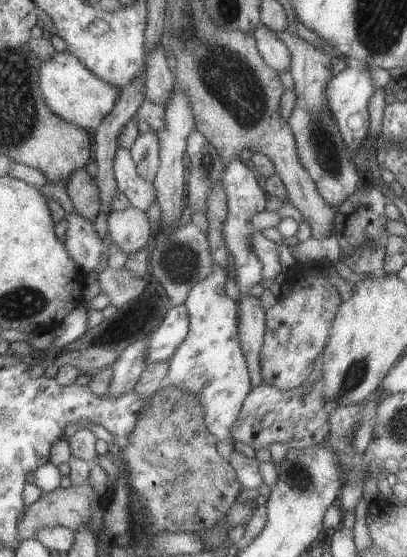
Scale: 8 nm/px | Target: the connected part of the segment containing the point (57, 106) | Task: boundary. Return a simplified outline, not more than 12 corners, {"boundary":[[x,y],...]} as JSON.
{"boundary":[[67,51],[41,62],[48,110],[95,130],[119,92]]}

